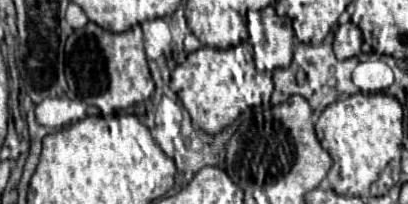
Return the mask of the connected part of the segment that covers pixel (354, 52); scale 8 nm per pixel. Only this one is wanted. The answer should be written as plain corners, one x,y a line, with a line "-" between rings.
353,22
341,24
337,28
335,40
333,40
333,50
335,50
335,56
339,60
347,60
347,58
359,56
361,54
362,44
361,30

